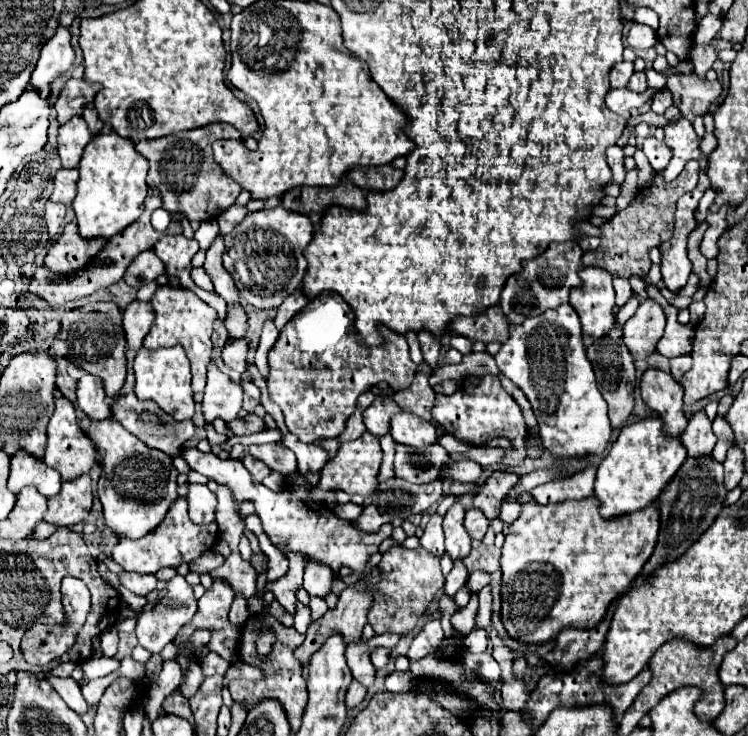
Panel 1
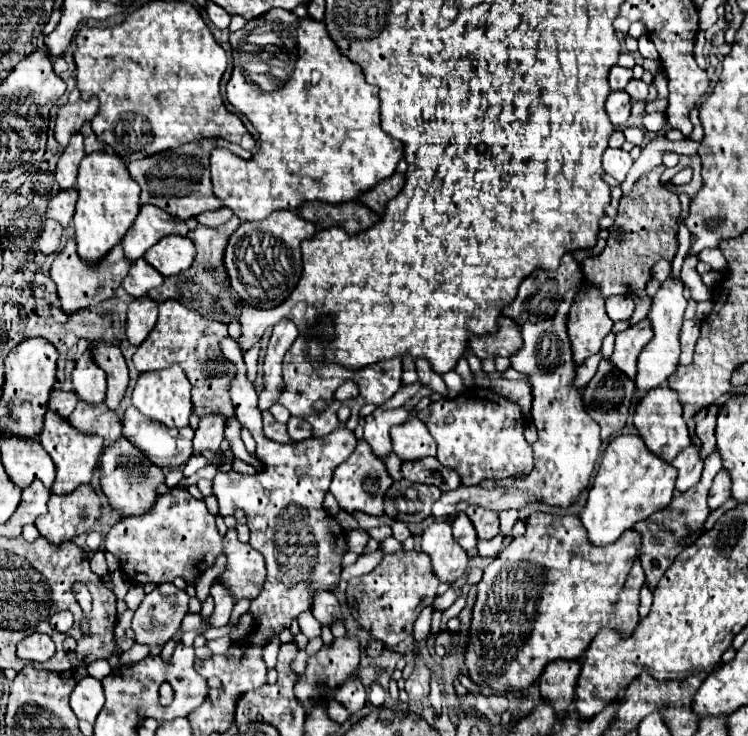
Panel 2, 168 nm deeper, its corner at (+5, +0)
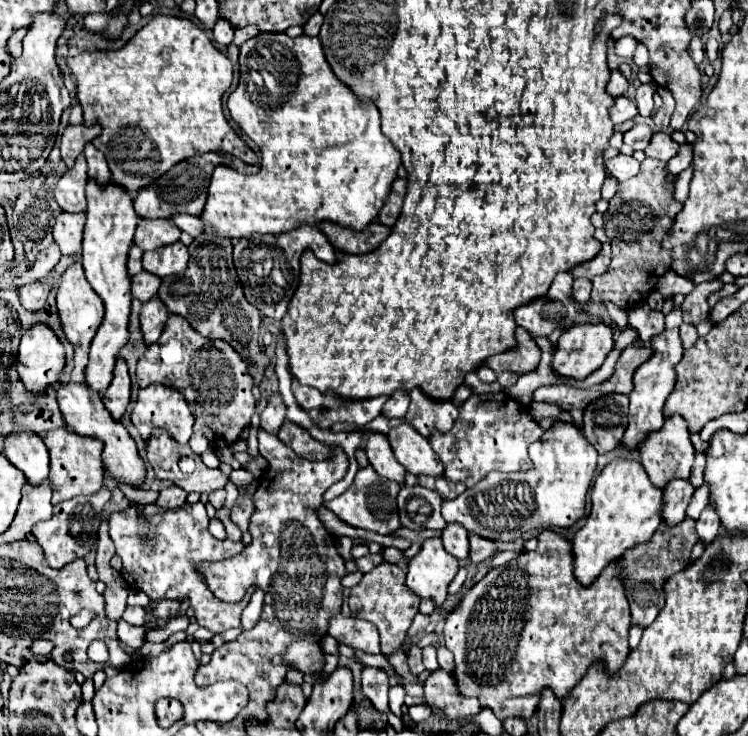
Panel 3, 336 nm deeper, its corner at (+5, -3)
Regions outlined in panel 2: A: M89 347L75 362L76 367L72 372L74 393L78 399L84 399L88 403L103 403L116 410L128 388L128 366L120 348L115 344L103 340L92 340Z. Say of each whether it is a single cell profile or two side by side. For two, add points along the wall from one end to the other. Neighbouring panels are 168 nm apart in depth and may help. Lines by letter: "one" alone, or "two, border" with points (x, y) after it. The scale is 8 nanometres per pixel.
A: two, border (89, 348), (92, 350), (94, 360), (105, 373), (106, 391), (103, 402)

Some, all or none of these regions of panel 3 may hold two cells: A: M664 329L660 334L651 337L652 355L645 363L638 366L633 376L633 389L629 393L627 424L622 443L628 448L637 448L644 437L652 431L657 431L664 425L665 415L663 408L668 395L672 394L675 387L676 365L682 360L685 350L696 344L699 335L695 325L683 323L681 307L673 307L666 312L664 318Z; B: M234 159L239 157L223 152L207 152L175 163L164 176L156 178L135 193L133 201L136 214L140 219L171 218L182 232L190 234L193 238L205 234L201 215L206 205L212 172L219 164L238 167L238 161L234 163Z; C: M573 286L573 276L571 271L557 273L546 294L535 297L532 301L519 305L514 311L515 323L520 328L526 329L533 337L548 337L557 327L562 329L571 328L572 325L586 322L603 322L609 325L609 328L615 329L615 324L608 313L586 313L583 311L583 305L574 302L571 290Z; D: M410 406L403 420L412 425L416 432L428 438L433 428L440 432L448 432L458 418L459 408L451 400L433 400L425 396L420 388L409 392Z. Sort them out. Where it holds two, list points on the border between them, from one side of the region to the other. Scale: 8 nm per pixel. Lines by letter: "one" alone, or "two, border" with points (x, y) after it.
A: two, border (682, 321), (678, 328), (678, 334), (685, 349)
B: two, border (200, 216), (179, 213), (170, 217)
C: one
D: one

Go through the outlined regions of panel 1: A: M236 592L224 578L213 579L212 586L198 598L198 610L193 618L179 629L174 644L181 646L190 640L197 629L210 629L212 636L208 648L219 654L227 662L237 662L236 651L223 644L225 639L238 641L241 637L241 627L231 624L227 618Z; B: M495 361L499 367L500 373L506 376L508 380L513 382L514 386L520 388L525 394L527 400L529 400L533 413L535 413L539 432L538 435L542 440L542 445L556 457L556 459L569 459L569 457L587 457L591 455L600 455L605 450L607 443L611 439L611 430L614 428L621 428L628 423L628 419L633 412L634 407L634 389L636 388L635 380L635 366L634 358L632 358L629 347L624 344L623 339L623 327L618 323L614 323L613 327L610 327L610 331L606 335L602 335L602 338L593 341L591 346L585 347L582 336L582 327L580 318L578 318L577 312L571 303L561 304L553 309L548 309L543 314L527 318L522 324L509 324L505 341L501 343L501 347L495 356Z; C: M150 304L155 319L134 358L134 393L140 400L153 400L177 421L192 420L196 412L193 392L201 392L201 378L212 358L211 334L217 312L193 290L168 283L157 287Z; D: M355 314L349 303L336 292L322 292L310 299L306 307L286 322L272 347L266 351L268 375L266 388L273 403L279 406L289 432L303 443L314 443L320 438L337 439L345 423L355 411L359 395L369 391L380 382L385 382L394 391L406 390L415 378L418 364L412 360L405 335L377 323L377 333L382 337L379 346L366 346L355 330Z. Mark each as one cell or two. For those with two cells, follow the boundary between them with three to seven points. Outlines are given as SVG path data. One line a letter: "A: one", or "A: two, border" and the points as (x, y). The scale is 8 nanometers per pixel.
A: one
B: two, border (586, 347), (586, 357), (592, 365), (597, 387), (607, 404), (607, 415), (612, 428)
C: two, border (143, 347), (154, 349), (178, 343), (184, 350), (189, 362), (191, 389), (193, 391)
D: one

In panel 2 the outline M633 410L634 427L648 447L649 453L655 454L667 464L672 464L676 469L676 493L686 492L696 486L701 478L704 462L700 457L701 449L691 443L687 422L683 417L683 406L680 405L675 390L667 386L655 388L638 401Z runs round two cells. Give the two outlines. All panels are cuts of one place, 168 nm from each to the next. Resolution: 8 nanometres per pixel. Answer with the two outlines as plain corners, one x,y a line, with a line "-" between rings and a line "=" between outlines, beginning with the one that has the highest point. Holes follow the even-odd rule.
663,386
648,392
644,399
635,405
633,423
638,435
648,447
649,453
671,464
680,453
691,444
687,422
683,417
683,406
678,401
678,394
670,387
=
691,443
688,449
679,454
673,462
674,469
677,471
675,491
683,493
698,484
701,478
704,462
701,459
701,449

